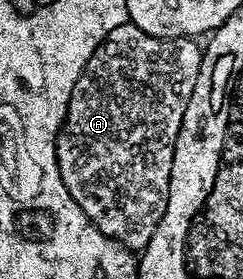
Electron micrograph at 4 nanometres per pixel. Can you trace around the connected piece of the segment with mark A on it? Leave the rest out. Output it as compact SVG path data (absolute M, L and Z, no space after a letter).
M132 23L115 27L105 36L103 43L95 51L95 55L91 55L91 59L85 65L83 75L79 75L79 79L69 96L65 122L62 123L61 130L57 136L59 175L71 195L71 199L75 199L75 203L79 203L79 207L87 215L90 223L103 235L115 239L120 245L125 245L134 251L144 250L145 244L151 239L151 235L155 235L155 227L159 227L159 223L165 214L167 199L169 198L173 148L183 123L183 111L187 111L187 103L191 99L191 91L195 91L195 79L201 70L203 49L200 44L198 46L197 44L198 42L192 37L152 37L143 31L139 31L139 27L135 27Z

